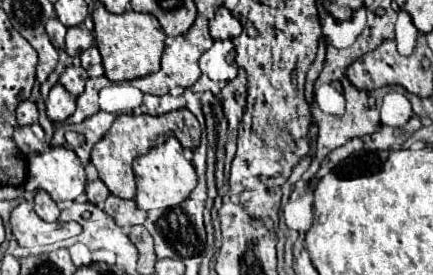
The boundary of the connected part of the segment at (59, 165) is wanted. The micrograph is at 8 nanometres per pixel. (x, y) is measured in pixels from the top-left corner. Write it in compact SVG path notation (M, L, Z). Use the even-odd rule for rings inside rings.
M51 146L27 156L25 190L47 190L59 204L73 202L87 186L85 170L77 154L63 146Z

